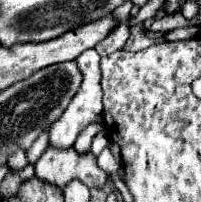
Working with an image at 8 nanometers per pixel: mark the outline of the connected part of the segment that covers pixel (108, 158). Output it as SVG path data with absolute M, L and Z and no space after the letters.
M108 146L97 156L97 164L109 175L118 172L123 177L121 161L113 156Z

